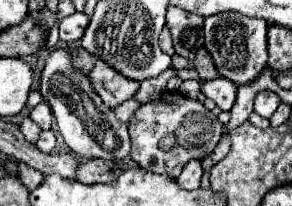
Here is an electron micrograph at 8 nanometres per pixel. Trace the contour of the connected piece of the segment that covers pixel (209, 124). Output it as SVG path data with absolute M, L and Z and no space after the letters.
M177 91L163 93L159 101L141 105L129 125L131 135L131 159L149 173L163 173L179 177L185 163L191 159L203 159L211 155L223 135L223 125L215 113L209 111L201 101L193 101Z

